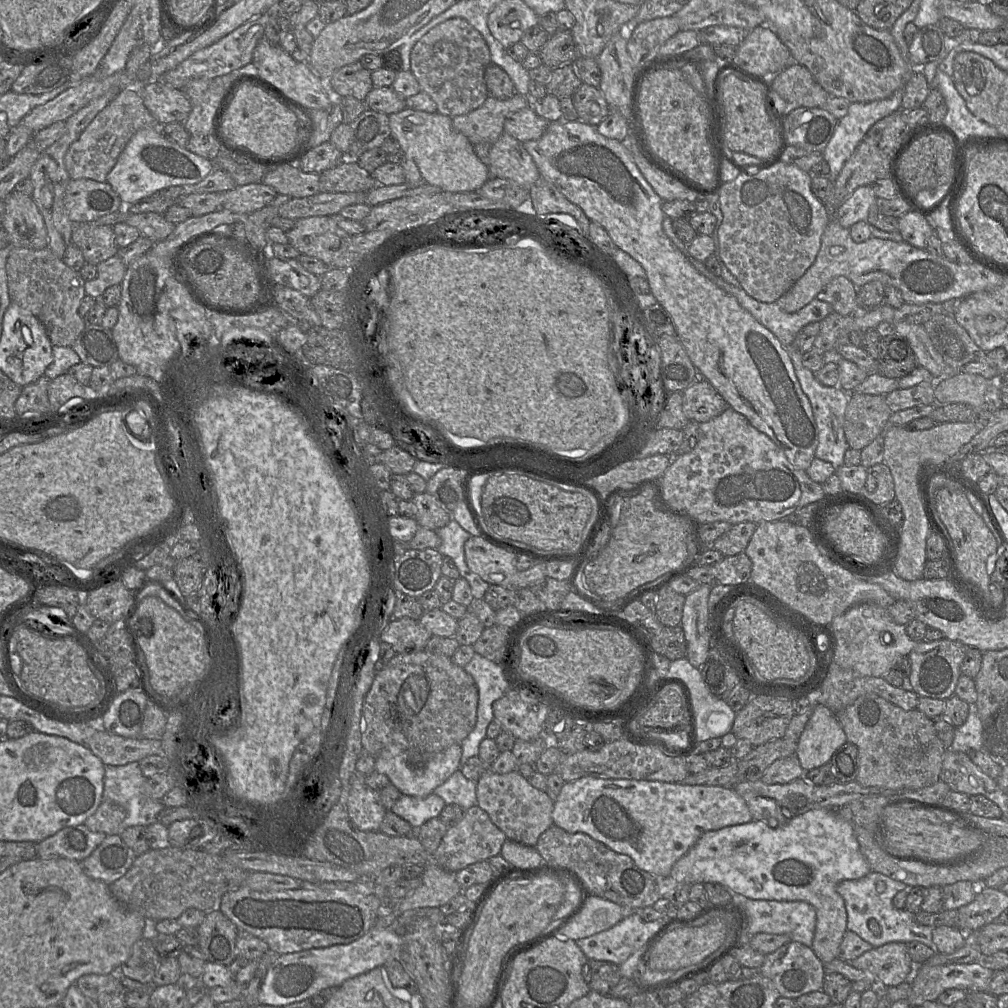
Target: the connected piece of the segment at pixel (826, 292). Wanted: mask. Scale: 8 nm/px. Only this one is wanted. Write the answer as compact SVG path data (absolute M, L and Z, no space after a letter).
M837 276L817 294L816 299L829 303L834 312L845 317L858 311L857 290L849 279Z

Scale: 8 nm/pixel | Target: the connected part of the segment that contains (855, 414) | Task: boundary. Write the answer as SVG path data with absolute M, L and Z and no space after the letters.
M849 393L844 417L849 448L860 451L883 434L891 414L885 396Z

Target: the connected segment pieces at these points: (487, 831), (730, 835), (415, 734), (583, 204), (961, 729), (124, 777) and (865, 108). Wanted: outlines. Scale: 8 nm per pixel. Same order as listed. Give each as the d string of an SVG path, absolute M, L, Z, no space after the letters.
M475 805L465 811L459 822L449 826L432 860L445 870L456 873L471 864L499 855L506 839L504 832L491 821L489 815Z
M838 807L818 808L809 810L792 818L783 826L771 827L764 821L752 820L744 824L728 826L719 830L707 831L699 838L696 844L674 864L668 876L658 876L658 892L662 898L665 893L680 883L704 884L707 882L715 882L728 888L736 897L777 901L805 901L811 904L816 910L816 928L811 949L824 964L829 963L839 957L839 948L847 930L847 912L845 902L842 896L837 892L837 886L843 880L859 879L871 872L868 862L860 852L859 843L855 836L855 830L852 823L842 816L843 812Z
M420 650L396 653L386 666L375 674L364 698L360 719L361 744L376 757L386 747L400 747L409 752L411 763L421 763L429 756L462 741L473 731L477 721L478 688L464 668L443 654Z
M580 120L550 122L539 139L523 142L523 145L532 156L540 175L579 206L590 221L600 224L618 248L641 264L646 272L650 293L670 315L676 336L699 377L714 387L728 407L766 434L794 467L806 471L815 458L818 430L810 402L800 387L787 350L766 327L740 306L734 296L701 275L665 235L662 228L665 216L663 200L642 175L630 151L621 141L601 135L596 126Z
M969 704L969 715L965 723L955 727L955 735L949 750L968 753L985 748L984 740L987 739L987 730L978 715L976 705Z
M139 762L125 765L105 765L102 801L112 801L126 810L120 832L131 826L144 826L157 822L157 816L166 806L161 800L148 797L146 778Z
M897 90L883 100L850 103L847 114L838 119L833 135L822 152L822 158L830 168L829 177L833 181L867 131L878 120L901 109L902 91Z

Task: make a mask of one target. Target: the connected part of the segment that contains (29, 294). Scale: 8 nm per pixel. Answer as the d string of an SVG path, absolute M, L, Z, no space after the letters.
M13 247L7 259L6 272L11 302L17 303L41 321L52 345L71 347L86 327L86 322L80 316L78 310L86 295L85 281L80 273L67 266L63 259L56 257L48 247L38 250Z

